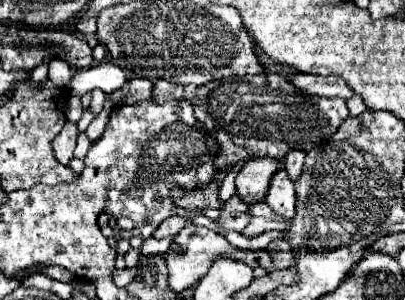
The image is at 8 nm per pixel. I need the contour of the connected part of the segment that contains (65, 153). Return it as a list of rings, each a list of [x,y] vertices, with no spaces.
[[[65,122],[63,130],[61,130],[61,132],[57,134],[57,138],[53,140],[55,158],[57,158],[61,164],[69,164],[69,160],[73,158],[75,140],[77,140],[77,124]]]

